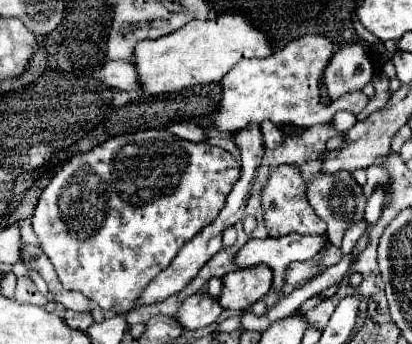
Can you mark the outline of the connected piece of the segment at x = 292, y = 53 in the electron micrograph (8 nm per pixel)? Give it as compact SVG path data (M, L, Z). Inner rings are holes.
M302 36L292 40L282 50L274 52L262 60L242 60L238 62L224 78L222 78L222 102L218 112L214 114L214 122L218 128L234 132L250 122L270 120L274 124L294 124L294 126L314 126L326 124L334 116L336 110L348 110L358 114L368 98L362 90L348 92L340 96L330 106L320 102L320 72L328 65L333 56L333 44L324 36Z

